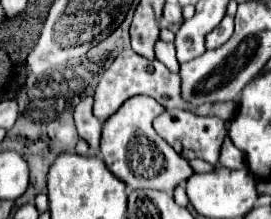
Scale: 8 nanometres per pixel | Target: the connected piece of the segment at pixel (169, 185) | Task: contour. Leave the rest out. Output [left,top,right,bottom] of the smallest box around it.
[101,97,193,193]

